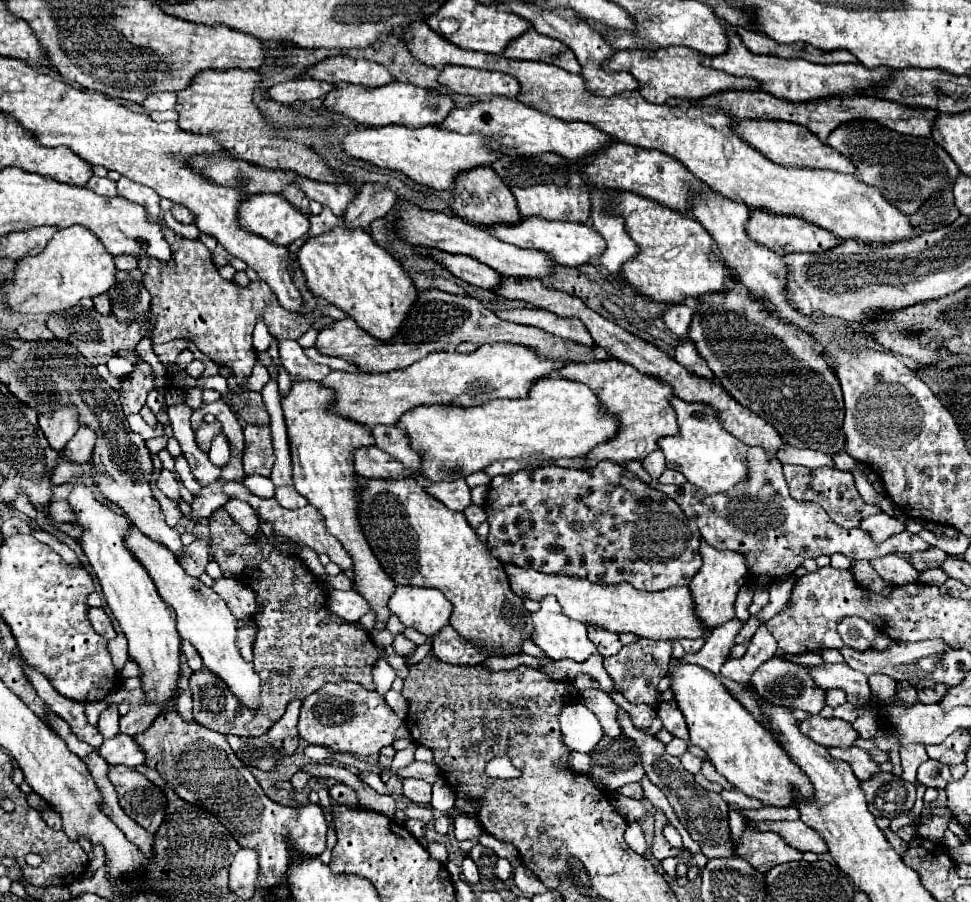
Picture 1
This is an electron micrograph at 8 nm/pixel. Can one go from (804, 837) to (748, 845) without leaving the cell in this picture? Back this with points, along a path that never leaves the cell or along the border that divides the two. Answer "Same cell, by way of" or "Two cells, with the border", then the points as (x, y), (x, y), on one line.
Two cells, with the border (749, 824), (762, 831), (777, 832), (777, 834), (781, 835), (781, 838), (785, 839), (785, 842), (789, 843), (789, 846), (804, 852)

